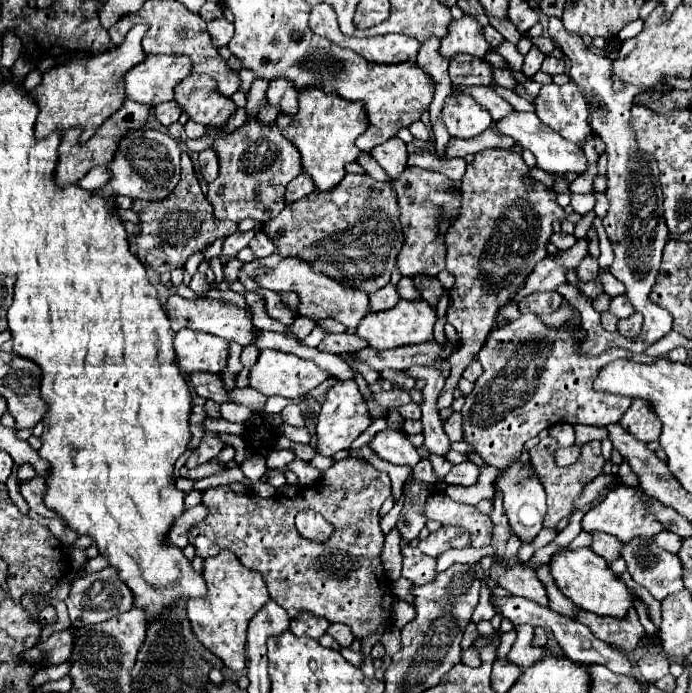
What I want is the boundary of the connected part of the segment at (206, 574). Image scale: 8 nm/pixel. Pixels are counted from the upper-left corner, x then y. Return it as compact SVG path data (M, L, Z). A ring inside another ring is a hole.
M229 549L203 561L203 579L207 583L207 595L187 605L187 615L193 625L193 633L229 669L241 671L245 667L247 623L251 615L255 615L255 611L259 611L261 605L265 605L269 599L265 581L257 571L247 569Z

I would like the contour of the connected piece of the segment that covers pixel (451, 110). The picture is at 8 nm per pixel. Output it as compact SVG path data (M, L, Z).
M449 95L439 121L447 127L451 137L471 139L491 125L491 115L467 95Z

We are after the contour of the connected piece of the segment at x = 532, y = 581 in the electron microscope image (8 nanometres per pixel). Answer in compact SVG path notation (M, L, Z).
M493 563L491 577L497 585L507 589L511 595L525 597L525 599L531 599L543 607L549 607L549 597L547 597L545 585L539 581L535 569L525 569L521 565L503 569L503 567L497 567L497 563Z

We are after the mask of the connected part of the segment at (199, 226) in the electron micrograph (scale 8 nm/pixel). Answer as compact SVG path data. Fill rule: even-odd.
M183 151L181 155L181 171L183 171L181 181L169 197L161 201L137 199L133 201L133 207L131 207L131 211L139 215L137 225L141 229L137 235L131 237L129 249L141 263L151 267L157 275L171 273L173 269L185 265L185 261L193 253L203 251L205 245L211 245L217 237L227 237L237 231L235 223L229 223L229 221L217 223L213 219L213 209L201 191L201 185L197 181L197 175L195 175L195 169L187 151Z

